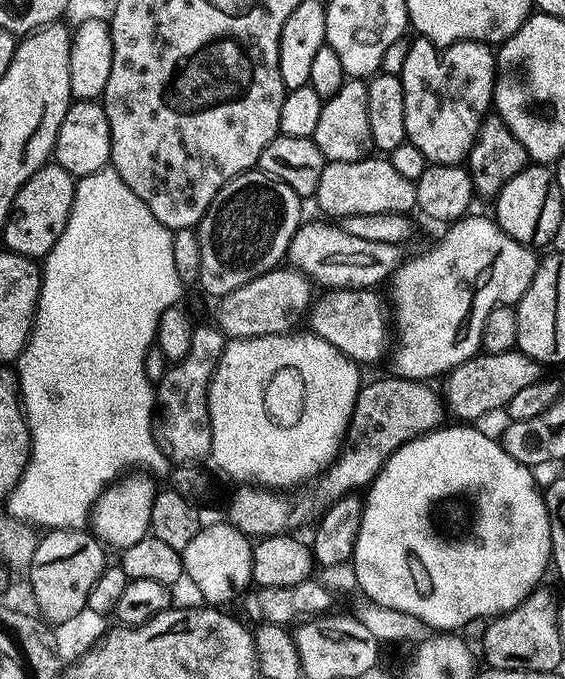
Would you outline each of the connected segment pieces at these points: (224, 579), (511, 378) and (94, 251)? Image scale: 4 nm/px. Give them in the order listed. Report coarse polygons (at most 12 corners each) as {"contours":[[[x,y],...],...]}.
{"contours":[[[205,523],[182,553],[201,601],[228,606],[252,578],[249,537]],[[519,350],[477,354],[447,373],[461,421],[504,408],[540,380]],[[109,166],[76,180],[18,357],[6,507],[83,529],[160,468],[144,373],[182,285]]]}

